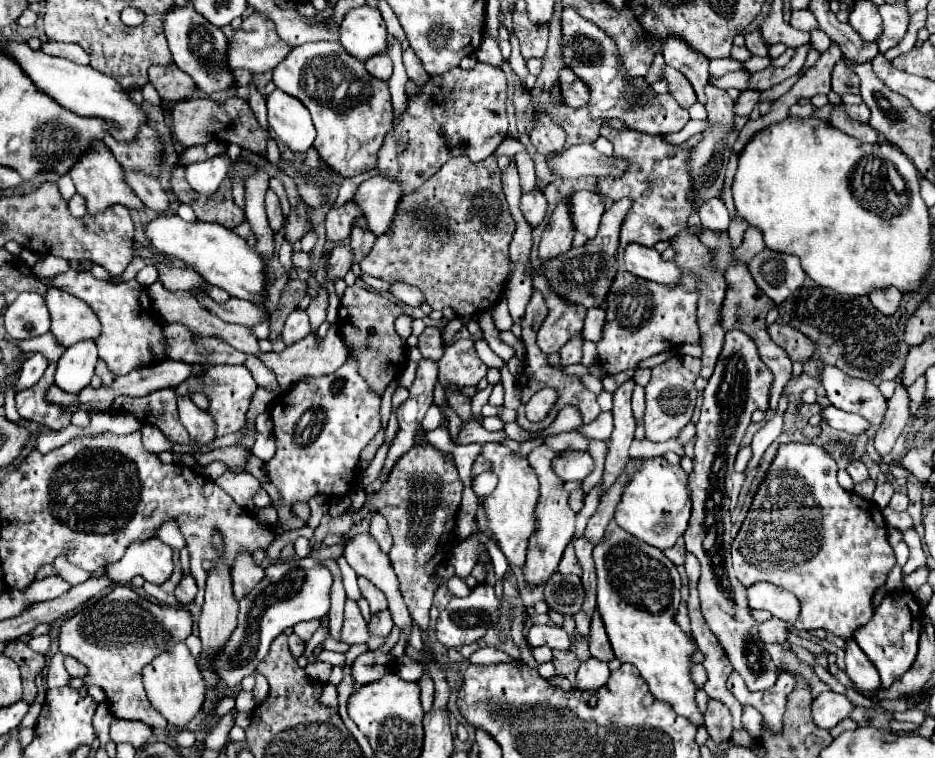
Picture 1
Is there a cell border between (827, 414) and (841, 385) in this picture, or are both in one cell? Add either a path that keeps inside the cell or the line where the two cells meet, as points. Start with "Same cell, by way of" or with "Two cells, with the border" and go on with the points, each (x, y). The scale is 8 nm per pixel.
Two cells, with the border (831, 405), (844, 410), (844, 412), (859, 414), (871, 425)

